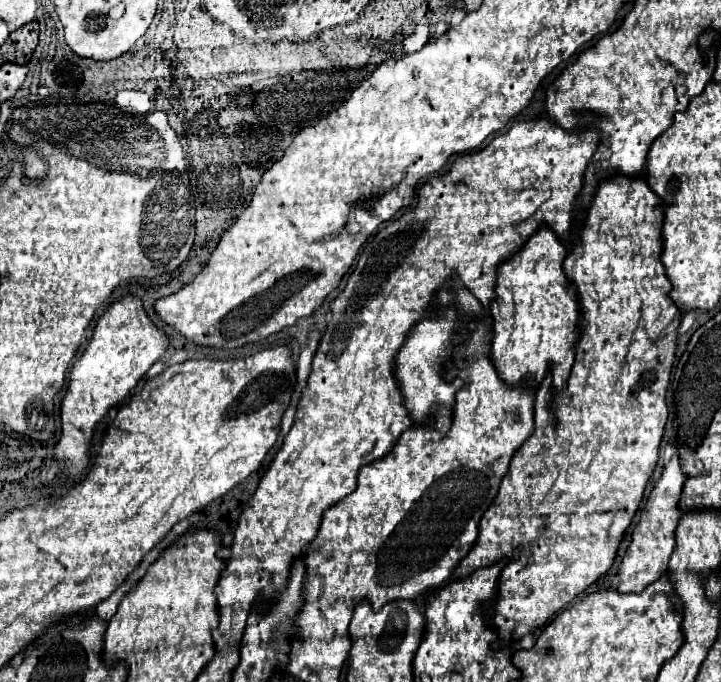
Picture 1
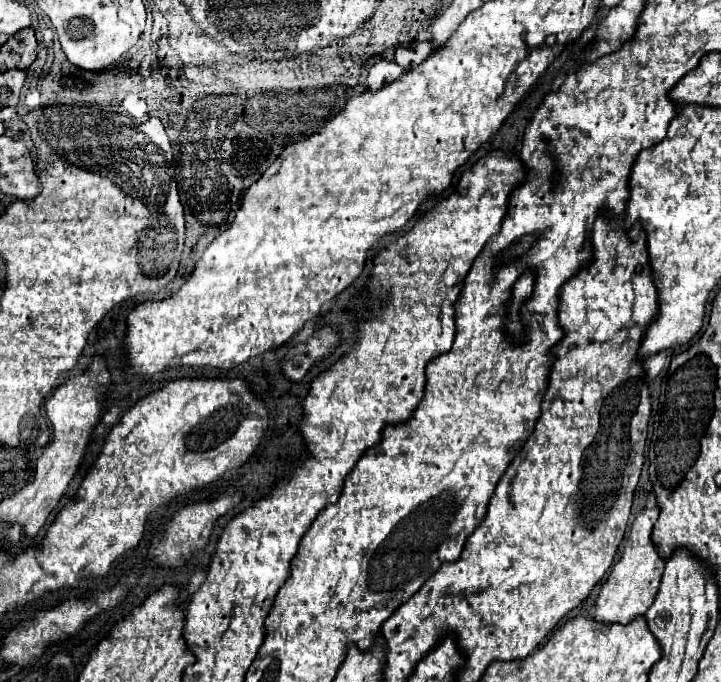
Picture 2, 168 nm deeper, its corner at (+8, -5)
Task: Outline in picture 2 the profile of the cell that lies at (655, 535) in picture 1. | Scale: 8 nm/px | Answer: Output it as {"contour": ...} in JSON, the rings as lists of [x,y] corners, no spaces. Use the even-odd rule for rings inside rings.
{"contour":[[[658,507],[654,509],[646,509],[642,511],[630,529],[630,535],[624,543],[624,551],[622,557],[616,561],[612,573],[608,575],[606,583],[600,589],[598,601],[596,601],[596,611],[594,611],[594,619],[598,623],[630,623],[636,617],[646,615],[646,609],[650,609],[652,601],[654,601],[654,593],[658,591],[660,579],[662,579],[662,571],[664,571],[664,559],[658,555],[654,543],[650,541],[650,533],[652,527],[658,519]]]}

